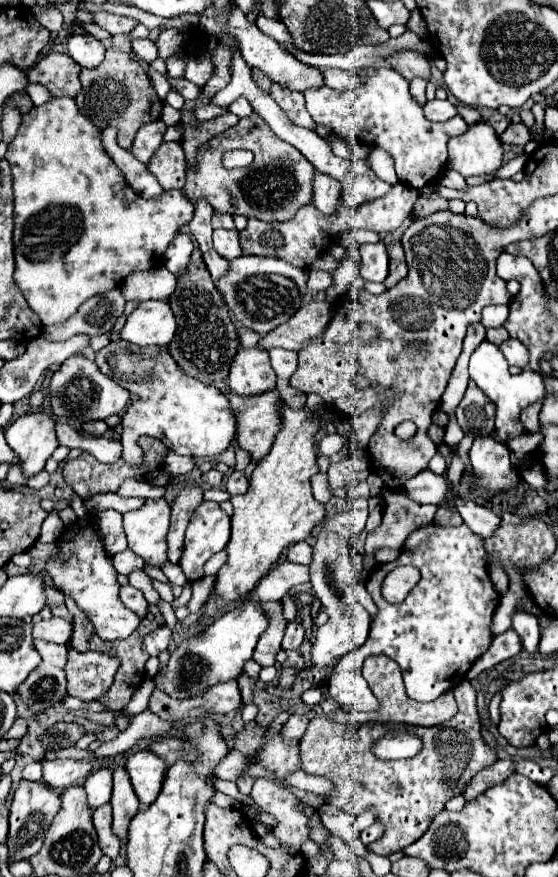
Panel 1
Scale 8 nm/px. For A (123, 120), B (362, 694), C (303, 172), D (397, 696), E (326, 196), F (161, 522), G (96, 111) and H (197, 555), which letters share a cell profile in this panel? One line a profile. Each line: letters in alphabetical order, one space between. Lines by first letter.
A G
B
C
D
E
F
H

